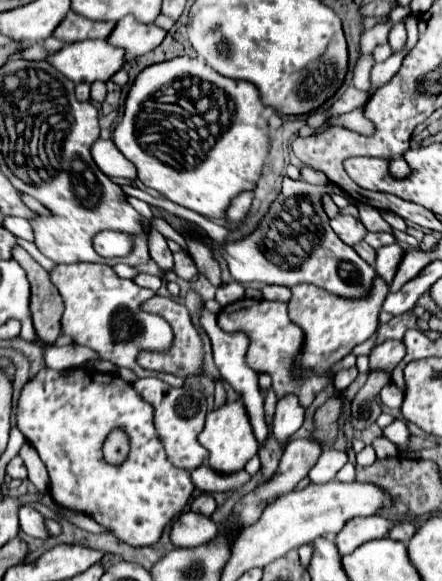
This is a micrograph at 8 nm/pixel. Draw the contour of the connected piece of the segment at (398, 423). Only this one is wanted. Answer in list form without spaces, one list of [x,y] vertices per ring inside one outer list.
[[[394,419],[388,427],[382,429],[382,435],[386,439],[390,439],[392,443],[396,443],[400,451],[408,451],[408,437],[410,437],[410,433],[408,433],[408,427],[406,427],[406,423],[402,419]]]

